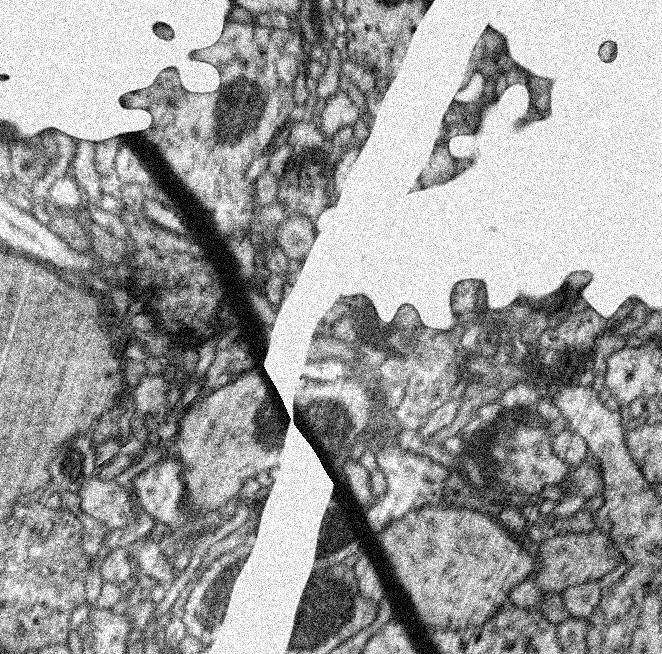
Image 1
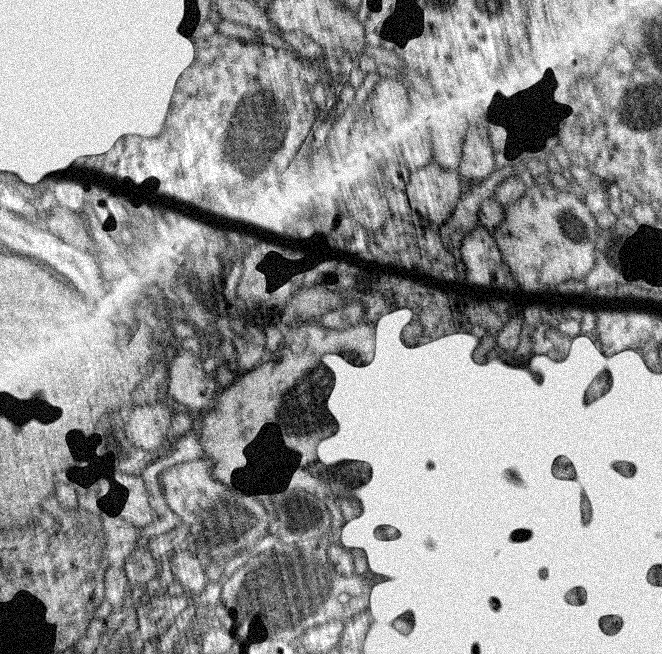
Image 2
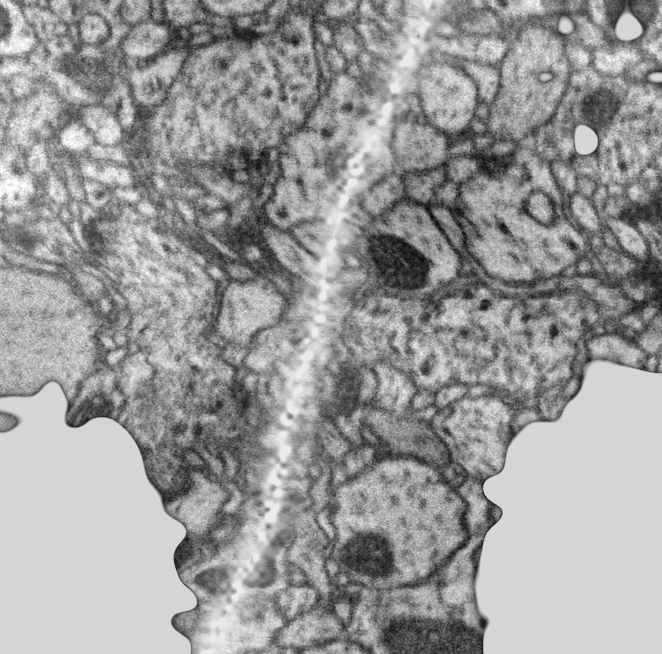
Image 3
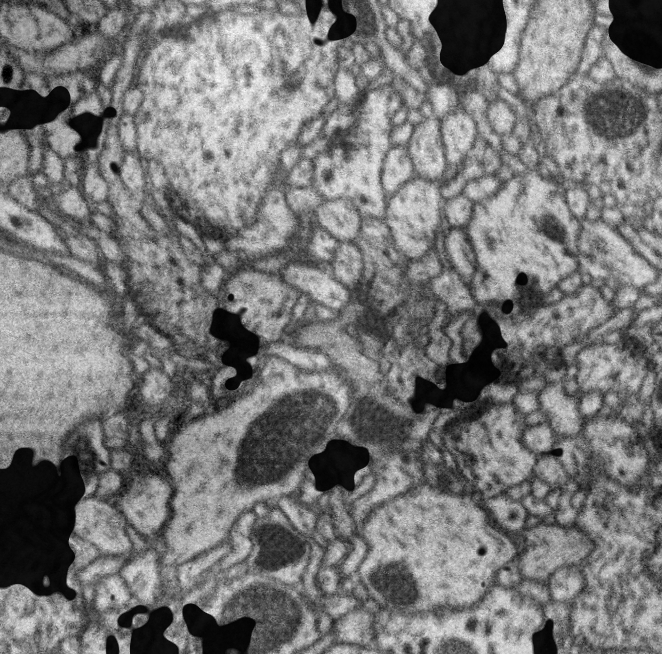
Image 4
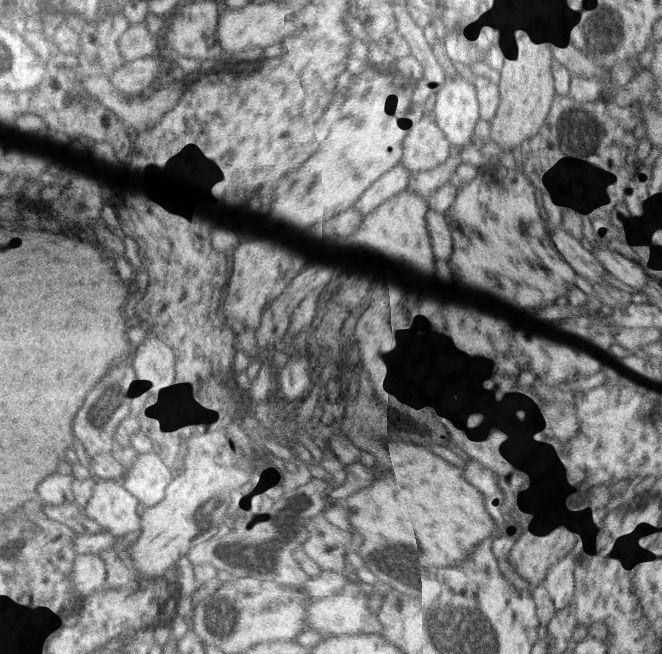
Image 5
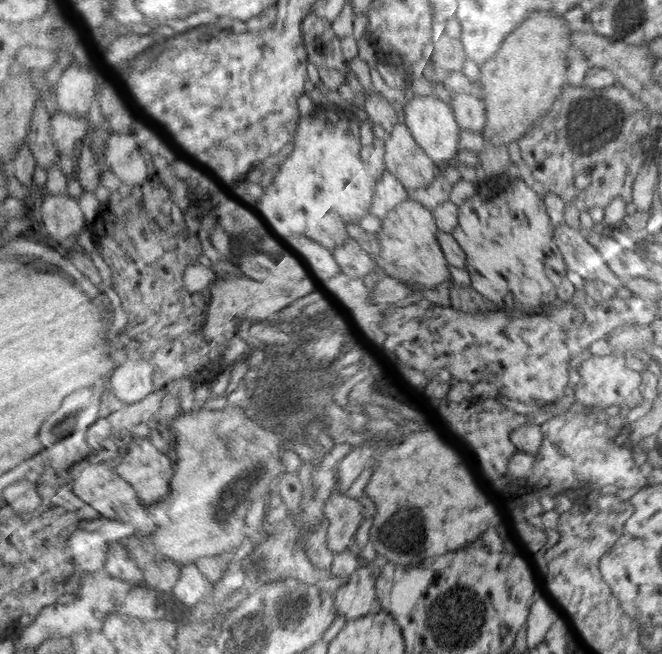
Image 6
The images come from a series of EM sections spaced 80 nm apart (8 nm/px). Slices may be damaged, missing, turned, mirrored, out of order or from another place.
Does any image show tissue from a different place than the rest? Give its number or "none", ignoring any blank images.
none

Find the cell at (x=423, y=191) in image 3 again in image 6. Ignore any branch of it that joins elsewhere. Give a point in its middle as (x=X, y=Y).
(x=430, y=198)

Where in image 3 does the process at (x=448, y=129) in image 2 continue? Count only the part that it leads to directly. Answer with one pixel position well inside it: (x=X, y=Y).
(x=422, y=148)

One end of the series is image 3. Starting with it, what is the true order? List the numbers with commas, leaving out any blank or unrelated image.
3, 5, 6, 4, 1, 2

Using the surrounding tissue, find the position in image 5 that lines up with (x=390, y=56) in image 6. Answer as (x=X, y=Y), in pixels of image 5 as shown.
(x=455, y=23)

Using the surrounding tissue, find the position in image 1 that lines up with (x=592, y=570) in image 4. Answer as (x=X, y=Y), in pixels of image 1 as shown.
(x=607, y=585)

